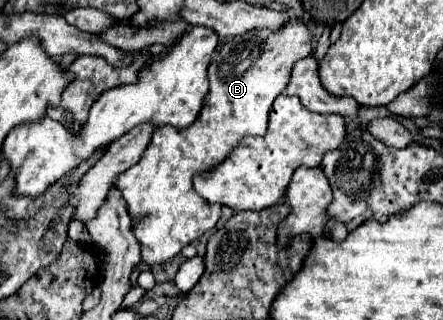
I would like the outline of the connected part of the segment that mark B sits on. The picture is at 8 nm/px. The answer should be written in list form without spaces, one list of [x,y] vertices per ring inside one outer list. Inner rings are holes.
[[[290,17],[276,31],[254,29],[244,37],[226,39],[214,53],[208,67],[210,91],[200,117],[184,129],[172,129],[170,125],[158,127],[142,161],[120,173],[114,183],[128,203],[130,217],[136,221],[134,235],[142,243],[144,263],[164,263],[176,257],[182,247],[216,225],[222,207],[204,203],[200,195],[194,195],[192,177],[218,165],[242,137],[266,133],[274,99],[286,89],[294,63],[310,53],[310,31],[296,17]]]

